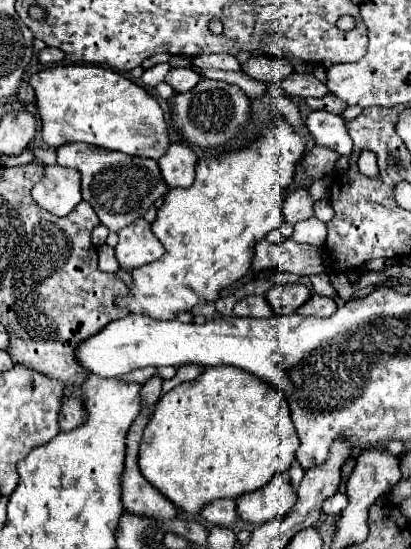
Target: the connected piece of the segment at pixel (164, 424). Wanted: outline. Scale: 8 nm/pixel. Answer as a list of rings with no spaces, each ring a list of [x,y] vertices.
[[[216,366],[158,400],[140,442],[138,464],[150,484],[194,516],[210,500],[262,488],[276,472],[292,466],[296,450],[298,434],[284,396],[246,370]]]

